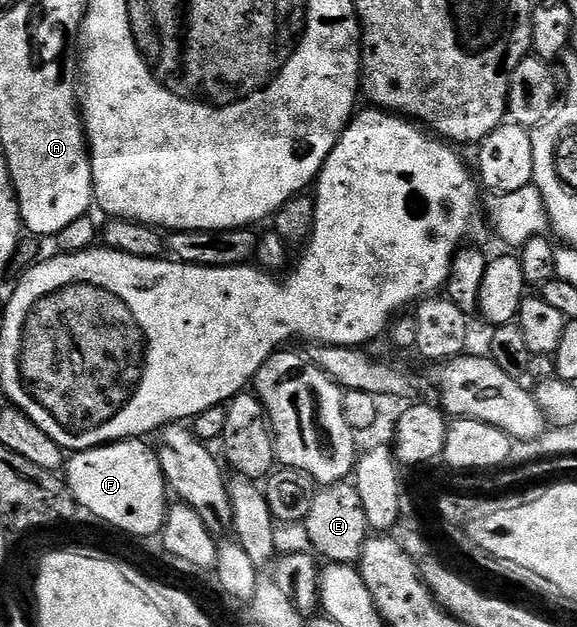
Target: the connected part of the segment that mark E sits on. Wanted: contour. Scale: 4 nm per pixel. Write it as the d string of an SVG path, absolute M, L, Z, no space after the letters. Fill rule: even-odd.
M343 481L326 485L316 491L313 506L304 520L312 551L325 558L324 561L334 564L358 563L363 547L369 536L367 519L361 506L360 495L352 483Z

